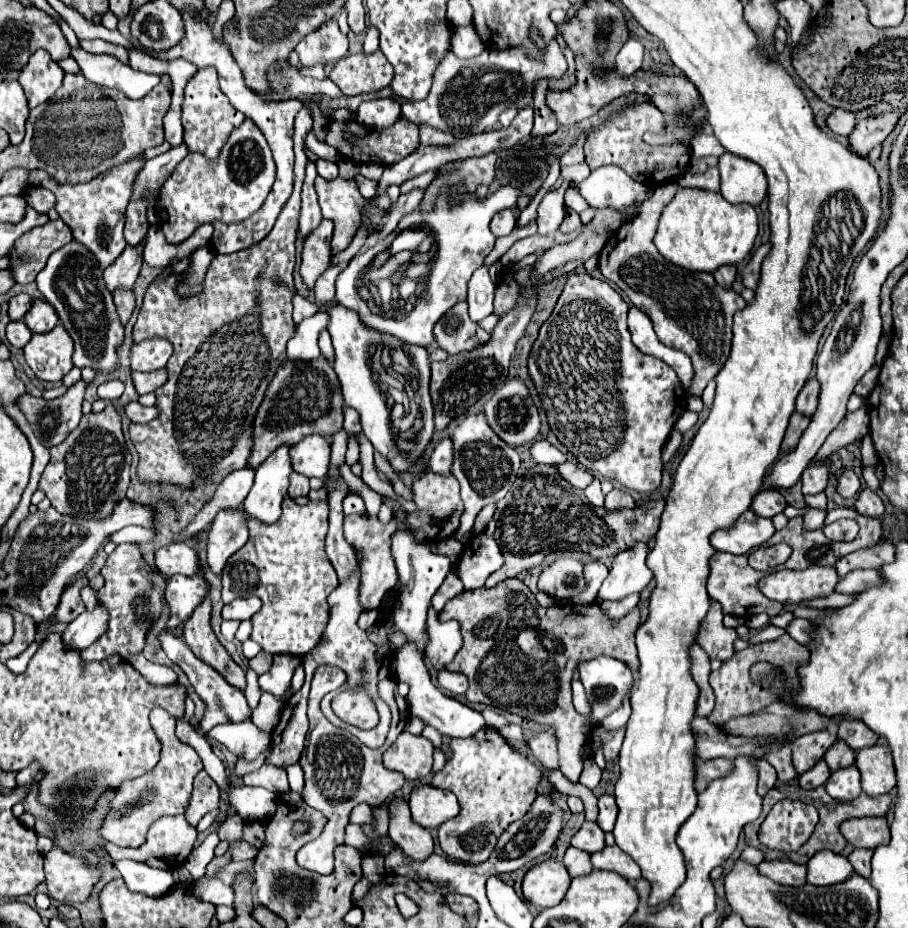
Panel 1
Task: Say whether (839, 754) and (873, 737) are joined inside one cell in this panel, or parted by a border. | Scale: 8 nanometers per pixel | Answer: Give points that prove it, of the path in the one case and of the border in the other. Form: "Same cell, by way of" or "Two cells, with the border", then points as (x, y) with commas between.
Two cells, with the border (838, 739), (844, 740), (853, 750), (856, 751)

